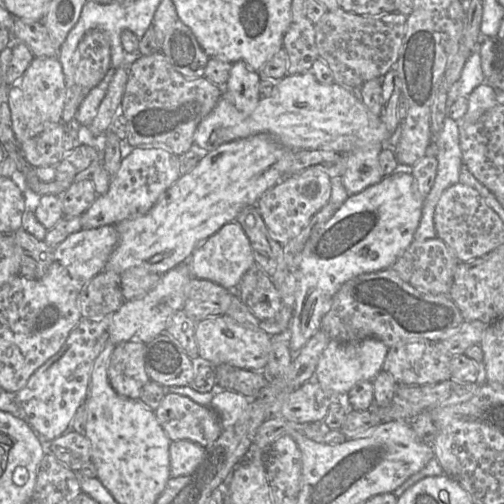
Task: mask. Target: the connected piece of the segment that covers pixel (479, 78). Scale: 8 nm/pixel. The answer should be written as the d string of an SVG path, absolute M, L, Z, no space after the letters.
M475 49L465 62L459 79L449 90L447 110L459 97L467 97L483 82L485 77L481 67L481 57L478 49Z

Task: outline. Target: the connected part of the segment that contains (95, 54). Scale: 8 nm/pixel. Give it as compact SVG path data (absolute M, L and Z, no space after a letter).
M98 29L88 31L73 55L74 73L65 79L63 123L75 118L82 101L101 82L110 66L111 45L106 33Z

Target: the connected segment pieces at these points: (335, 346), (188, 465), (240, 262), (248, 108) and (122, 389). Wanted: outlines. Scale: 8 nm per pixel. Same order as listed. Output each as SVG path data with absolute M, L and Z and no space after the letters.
M374 338L351 343L331 341L319 358L314 380L323 387L345 396L353 386L363 381L372 381L383 370L389 349L382 341Z
M173 441L169 446L170 474L172 478L187 476L200 465L206 449L191 441Z
M234 220L209 237L184 263L193 277L207 279L230 289L236 288L243 274L254 262L250 241L242 226Z
M243 61L232 64L224 94L229 94L229 99L239 111L250 113L262 98L259 92L260 75Z
M133 340L116 345L109 359L108 379L121 396L139 398L142 388L150 381L143 357L144 343Z

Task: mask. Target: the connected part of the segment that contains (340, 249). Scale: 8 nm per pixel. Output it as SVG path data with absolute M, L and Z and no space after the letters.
M400 168L380 182L357 194L350 195L333 217L314 230L302 253L295 304L286 331L288 346L294 355L315 333L321 331L321 320L330 309L333 296L345 282L361 274L390 269L404 253L414 241L415 232L422 217L424 200L410 168Z

